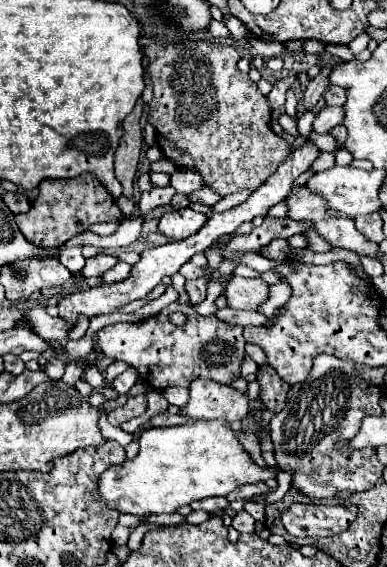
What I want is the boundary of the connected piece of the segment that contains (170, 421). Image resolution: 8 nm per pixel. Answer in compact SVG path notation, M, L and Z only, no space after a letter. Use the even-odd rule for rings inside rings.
M170 412L156 414L156 416L152 418L152 424L154 424L154 426L178 426L178 424L184 424L184 422L186 422L186 418L174 416L174 414L170 414Z

